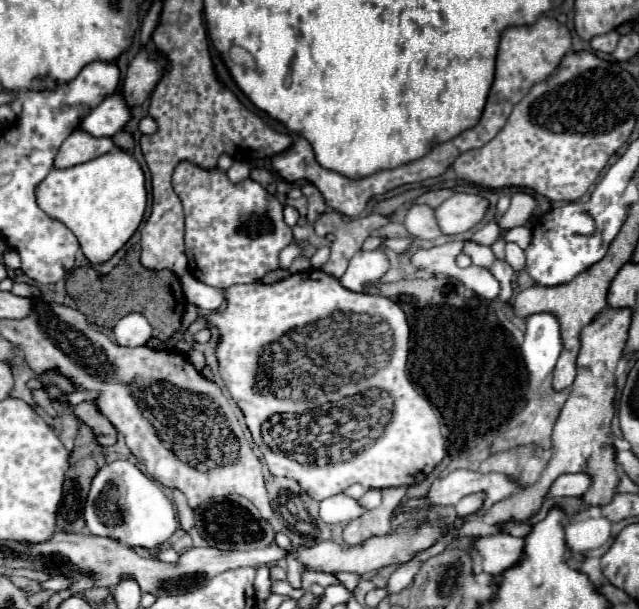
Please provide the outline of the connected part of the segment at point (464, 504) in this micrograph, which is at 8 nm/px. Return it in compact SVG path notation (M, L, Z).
M471 493L467 497L463 497L455 509L457 509L457 515L469 515L469 513L475 513L479 507L481 507L481 501L485 499L485 493Z

